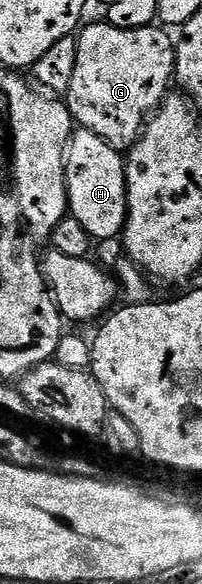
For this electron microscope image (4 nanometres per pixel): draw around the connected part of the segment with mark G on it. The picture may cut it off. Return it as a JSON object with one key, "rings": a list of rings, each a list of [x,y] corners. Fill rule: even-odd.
{"rings":[[[107,22],[87,24],[76,33],[75,74],[71,74],[71,86],[67,93],[69,112],[80,127],[91,130],[91,134],[99,134],[103,142],[118,150],[128,150],[133,147],[153,113],[161,107],[166,96],[170,95],[171,85],[175,80],[174,37],[161,26],[119,30]]]}

